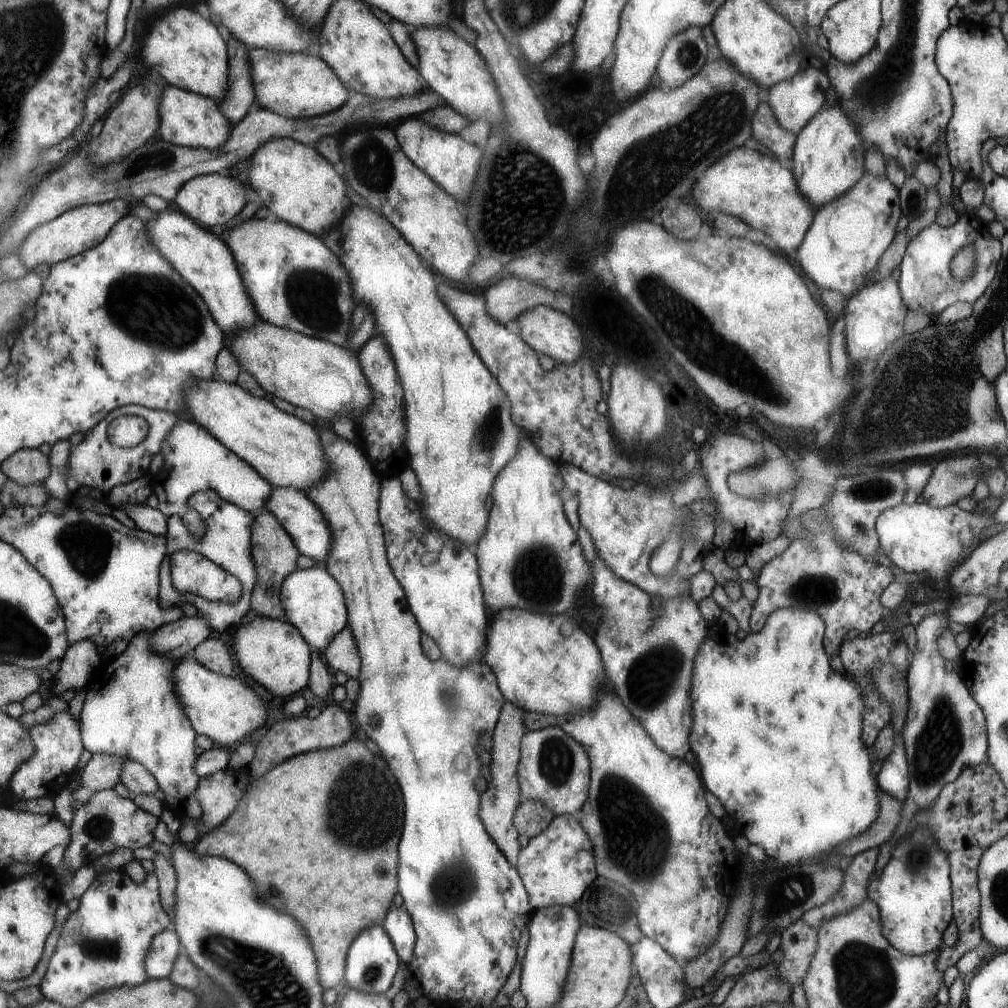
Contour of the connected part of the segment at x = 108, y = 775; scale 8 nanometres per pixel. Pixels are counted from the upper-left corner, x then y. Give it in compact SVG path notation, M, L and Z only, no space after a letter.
M94 754L83 768L82 786L95 793L115 788L121 783L121 772L124 770L125 762L128 760L113 754Z

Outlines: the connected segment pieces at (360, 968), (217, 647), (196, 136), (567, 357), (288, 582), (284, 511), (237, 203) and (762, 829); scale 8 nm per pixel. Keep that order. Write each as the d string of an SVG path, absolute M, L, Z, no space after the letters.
M373 924L368 929L361 930L352 942L345 961L342 984L366 994L381 994L391 986L399 961L400 956L397 955L388 932L383 927Z
M211 636L209 640L205 640L192 656L201 666L205 666L205 668L217 674L233 676L233 672L235 672L231 650L219 638Z
M168 85L163 102L161 102L160 134L163 134L162 139L177 146L221 150L225 142L229 142L229 138L232 137L233 129L231 118L225 116L217 100Z
M535 306L519 314L512 326L521 339L536 352L538 356L545 354L553 358L556 363L569 365L575 363L575 358L581 354L581 338L577 332L577 326L561 312L547 306Z
M311 567L295 570L284 581L281 592L287 622L301 632L312 651L322 651L335 637L335 634L348 624L347 604L340 584L324 567Z
M277 488L277 490L273 490L266 509L271 510L277 516L277 519L292 536L301 555L325 564L333 550L334 535L329 524L325 522L325 518L321 518L321 512L309 502L307 494L303 494L295 488Z
M213 173L193 178L187 182L181 193L177 194L175 204L187 218L199 223L205 229L212 226L227 224L231 218L235 218L247 204L246 181L231 177L229 174Z
M781 608L767 619L764 629L747 634L741 640L727 632L722 632L716 643L711 638L705 638L697 650L697 670L693 670L693 734L689 742L693 742L691 752L697 758L701 778L705 778L705 788L719 800L725 812L735 820L735 824L741 828L741 834L749 840L749 843L761 846L766 858L789 865L797 865L797 862L815 858L815 863L837 865L844 870L848 863L835 856L833 848L841 842L857 837L857 834L864 833L876 821L879 813L879 792L875 792L877 784L873 780L875 776L870 768L869 750L860 738L860 731L863 729L863 696L849 676L845 682L843 672L837 672L829 666L829 658L823 652L823 622L824 620L811 610Z

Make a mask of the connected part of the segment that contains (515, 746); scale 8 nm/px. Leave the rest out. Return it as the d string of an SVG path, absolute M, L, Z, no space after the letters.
M504 700L496 729L490 732L492 747L489 753L491 756L488 770L489 778L487 778L487 788L481 793L478 814L480 822L484 824L485 831L492 838L492 842L500 848L505 858L513 863L513 866L516 866L515 860L517 860L519 853L518 833L513 826L513 814L519 806L519 800L523 800L521 792L519 792L519 782L517 782L517 764L520 756L520 742L524 732L523 710Z

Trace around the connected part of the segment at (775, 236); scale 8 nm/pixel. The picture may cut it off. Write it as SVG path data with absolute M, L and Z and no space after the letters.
M752 144L741 146L733 154L725 154L725 158L721 158L721 162L715 162L713 166L709 166L709 170L701 176L701 182L697 182L697 186L693 186L691 196L707 212L714 210L735 216L747 226L763 231L765 236L775 243L779 252L791 257L804 242L805 234L816 214L816 207L801 194L798 180L793 172L781 166L781 162L776 157L759 154Z

